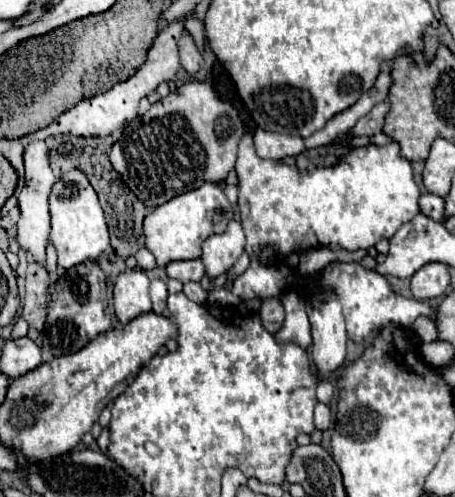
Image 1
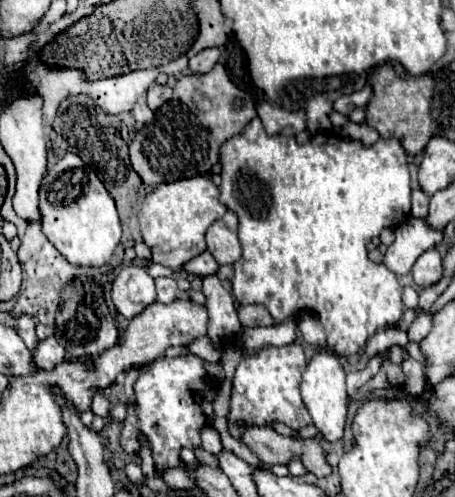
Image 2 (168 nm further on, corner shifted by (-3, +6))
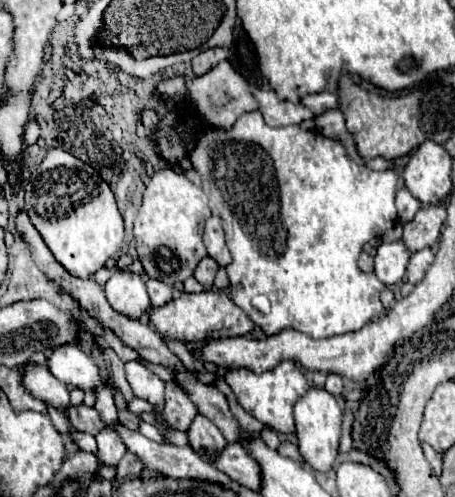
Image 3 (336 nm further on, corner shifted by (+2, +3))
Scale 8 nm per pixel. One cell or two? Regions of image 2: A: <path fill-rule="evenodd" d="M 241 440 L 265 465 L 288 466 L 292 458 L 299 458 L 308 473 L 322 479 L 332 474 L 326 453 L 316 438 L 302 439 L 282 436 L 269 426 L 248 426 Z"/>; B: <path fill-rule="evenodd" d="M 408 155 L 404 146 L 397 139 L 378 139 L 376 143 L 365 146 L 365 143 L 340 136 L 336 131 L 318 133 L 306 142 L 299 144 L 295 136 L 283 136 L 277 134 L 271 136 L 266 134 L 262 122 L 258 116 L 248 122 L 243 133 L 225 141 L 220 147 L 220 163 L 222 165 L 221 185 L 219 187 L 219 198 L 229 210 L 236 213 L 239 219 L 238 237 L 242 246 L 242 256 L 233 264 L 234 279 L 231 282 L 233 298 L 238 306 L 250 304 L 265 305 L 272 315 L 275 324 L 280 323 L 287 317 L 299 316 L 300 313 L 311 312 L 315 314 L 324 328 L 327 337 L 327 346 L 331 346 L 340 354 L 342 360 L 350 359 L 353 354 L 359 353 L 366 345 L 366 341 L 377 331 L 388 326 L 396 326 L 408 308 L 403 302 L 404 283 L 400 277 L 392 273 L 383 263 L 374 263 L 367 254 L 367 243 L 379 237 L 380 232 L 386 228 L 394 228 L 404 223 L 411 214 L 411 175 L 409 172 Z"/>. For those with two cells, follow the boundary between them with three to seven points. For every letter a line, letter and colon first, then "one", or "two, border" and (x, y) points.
A: one
B: one

